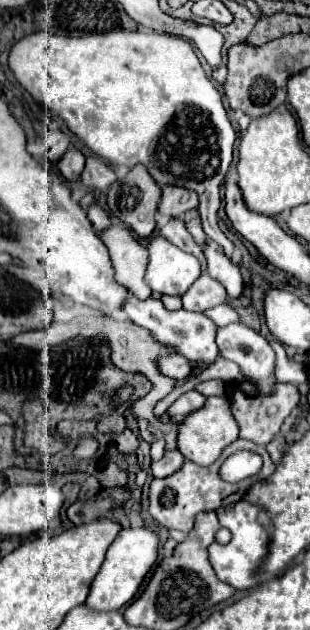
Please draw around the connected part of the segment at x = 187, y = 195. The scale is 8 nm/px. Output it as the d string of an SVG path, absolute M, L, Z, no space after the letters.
M163 186L163 196L159 204L159 214L167 218L179 218L191 208L197 208L199 198L193 190L181 188L181 186Z

